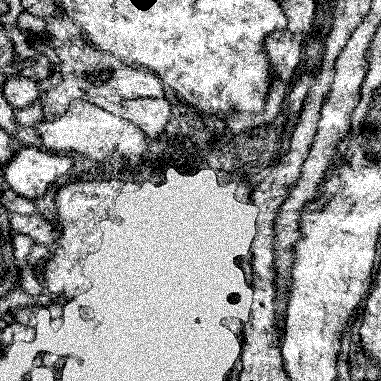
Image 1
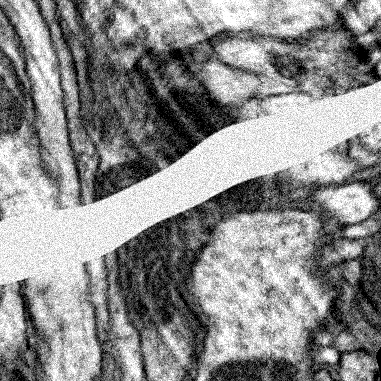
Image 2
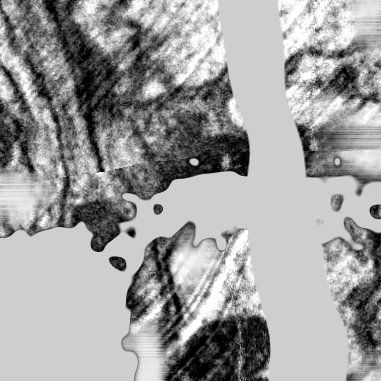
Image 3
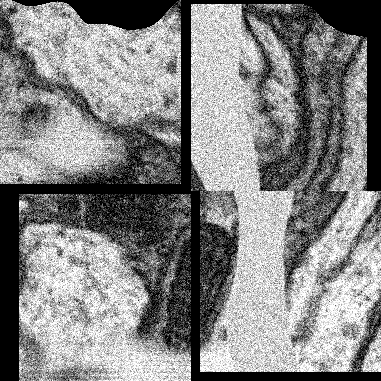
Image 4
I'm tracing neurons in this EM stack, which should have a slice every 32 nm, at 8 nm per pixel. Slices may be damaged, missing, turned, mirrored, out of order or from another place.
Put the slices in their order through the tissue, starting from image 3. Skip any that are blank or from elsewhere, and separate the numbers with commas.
3, 4, 2, 1

